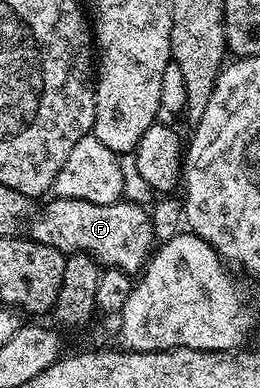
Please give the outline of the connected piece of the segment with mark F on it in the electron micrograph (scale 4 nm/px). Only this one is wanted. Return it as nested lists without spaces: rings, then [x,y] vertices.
[[[54,197],[52,201],[42,210],[40,207],[28,223],[28,237],[47,244],[66,256],[89,254],[105,268],[122,270],[134,276],[144,271],[155,249],[150,211],[144,205],[128,200],[91,204],[87,200]]]

